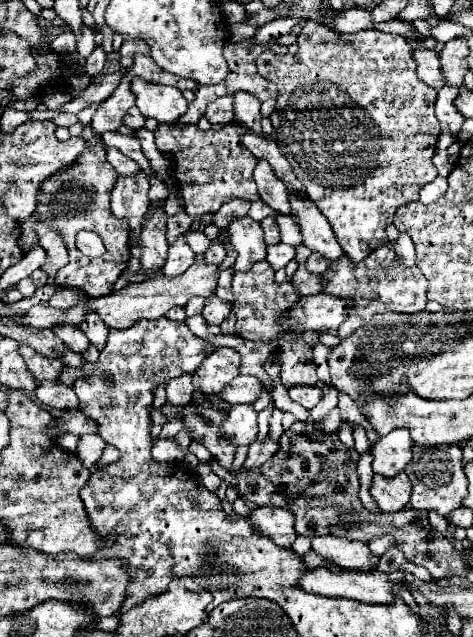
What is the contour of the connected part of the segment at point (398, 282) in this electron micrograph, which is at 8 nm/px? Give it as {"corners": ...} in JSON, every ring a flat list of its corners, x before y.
{"corners":[[401,233,397,241,371,251,371,255,365,257,365,261,361,263,353,263,349,261,349,257,343,255,339,261,333,261,331,269,323,273,323,277,327,279,327,285,323,287,325,293,351,297,355,299,354,304,357,304,353,305,347,321,339,327,339,337,351,335,351,331,357,329,353,327,357,319,371,319,375,313,383,313,383,311,419,313,427,305,427,283,423,273,415,265,413,241,405,233]]}

